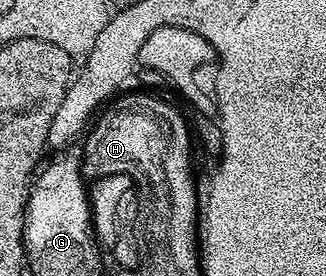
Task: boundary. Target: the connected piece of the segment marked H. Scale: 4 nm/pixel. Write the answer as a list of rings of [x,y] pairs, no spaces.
[[[153,93],[143,94],[147,95],[122,94],[104,108],[105,116],[92,124],[93,132],[84,136],[85,155],[81,159],[84,178],[94,181],[104,175],[126,174],[134,183],[189,187],[189,180],[195,177],[189,164],[190,128],[182,125],[176,111],[170,111],[172,102],[156,99]]]

